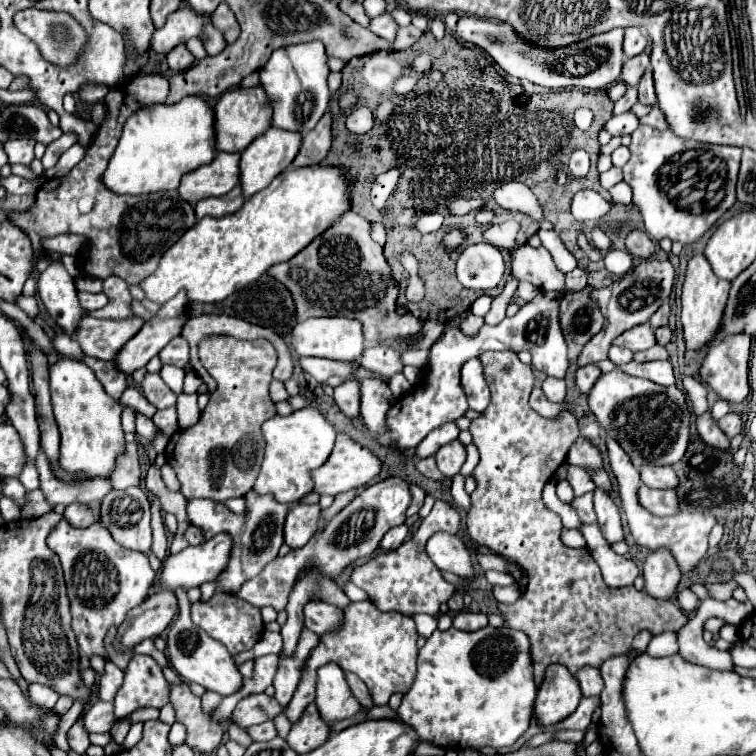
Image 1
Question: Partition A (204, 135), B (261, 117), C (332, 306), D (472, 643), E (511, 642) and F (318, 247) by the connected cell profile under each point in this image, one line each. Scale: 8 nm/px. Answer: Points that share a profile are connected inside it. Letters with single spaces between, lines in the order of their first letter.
A
B
C F
D E

